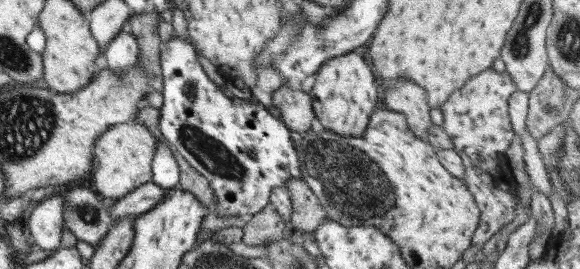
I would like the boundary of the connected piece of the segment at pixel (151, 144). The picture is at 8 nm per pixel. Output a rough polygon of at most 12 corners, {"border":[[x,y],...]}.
{"border":[[135,121],[93,149],[96,193],[118,200],[150,182],[156,137]]}

